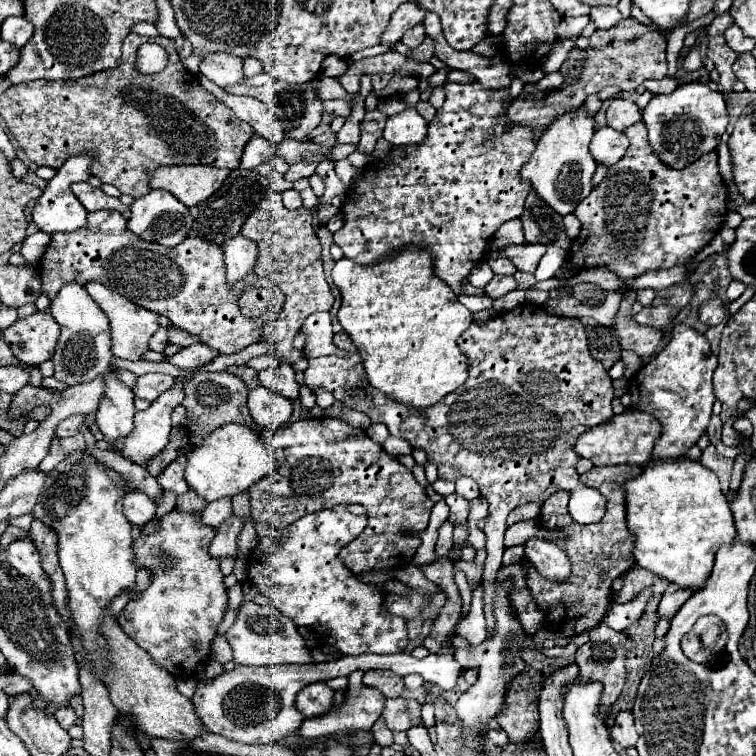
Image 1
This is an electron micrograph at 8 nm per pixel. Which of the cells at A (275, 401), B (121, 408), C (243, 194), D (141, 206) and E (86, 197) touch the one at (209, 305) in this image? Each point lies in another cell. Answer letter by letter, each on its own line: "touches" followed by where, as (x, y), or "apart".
A: apart
B: apart
C: touches (209, 242)
D: touches (151, 241)
E: touches (112, 210)

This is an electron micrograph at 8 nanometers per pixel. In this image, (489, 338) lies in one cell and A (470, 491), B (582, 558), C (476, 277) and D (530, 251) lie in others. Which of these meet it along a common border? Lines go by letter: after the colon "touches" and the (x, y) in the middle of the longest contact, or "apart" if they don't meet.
A: touches (470, 478)
B: touches (569, 498)
C: apart
D: apart

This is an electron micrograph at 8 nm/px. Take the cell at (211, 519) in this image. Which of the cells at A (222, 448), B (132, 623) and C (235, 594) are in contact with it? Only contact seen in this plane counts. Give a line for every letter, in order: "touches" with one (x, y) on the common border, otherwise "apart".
A: touches (219, 498)
B: touches (206, 524)
C: apart

